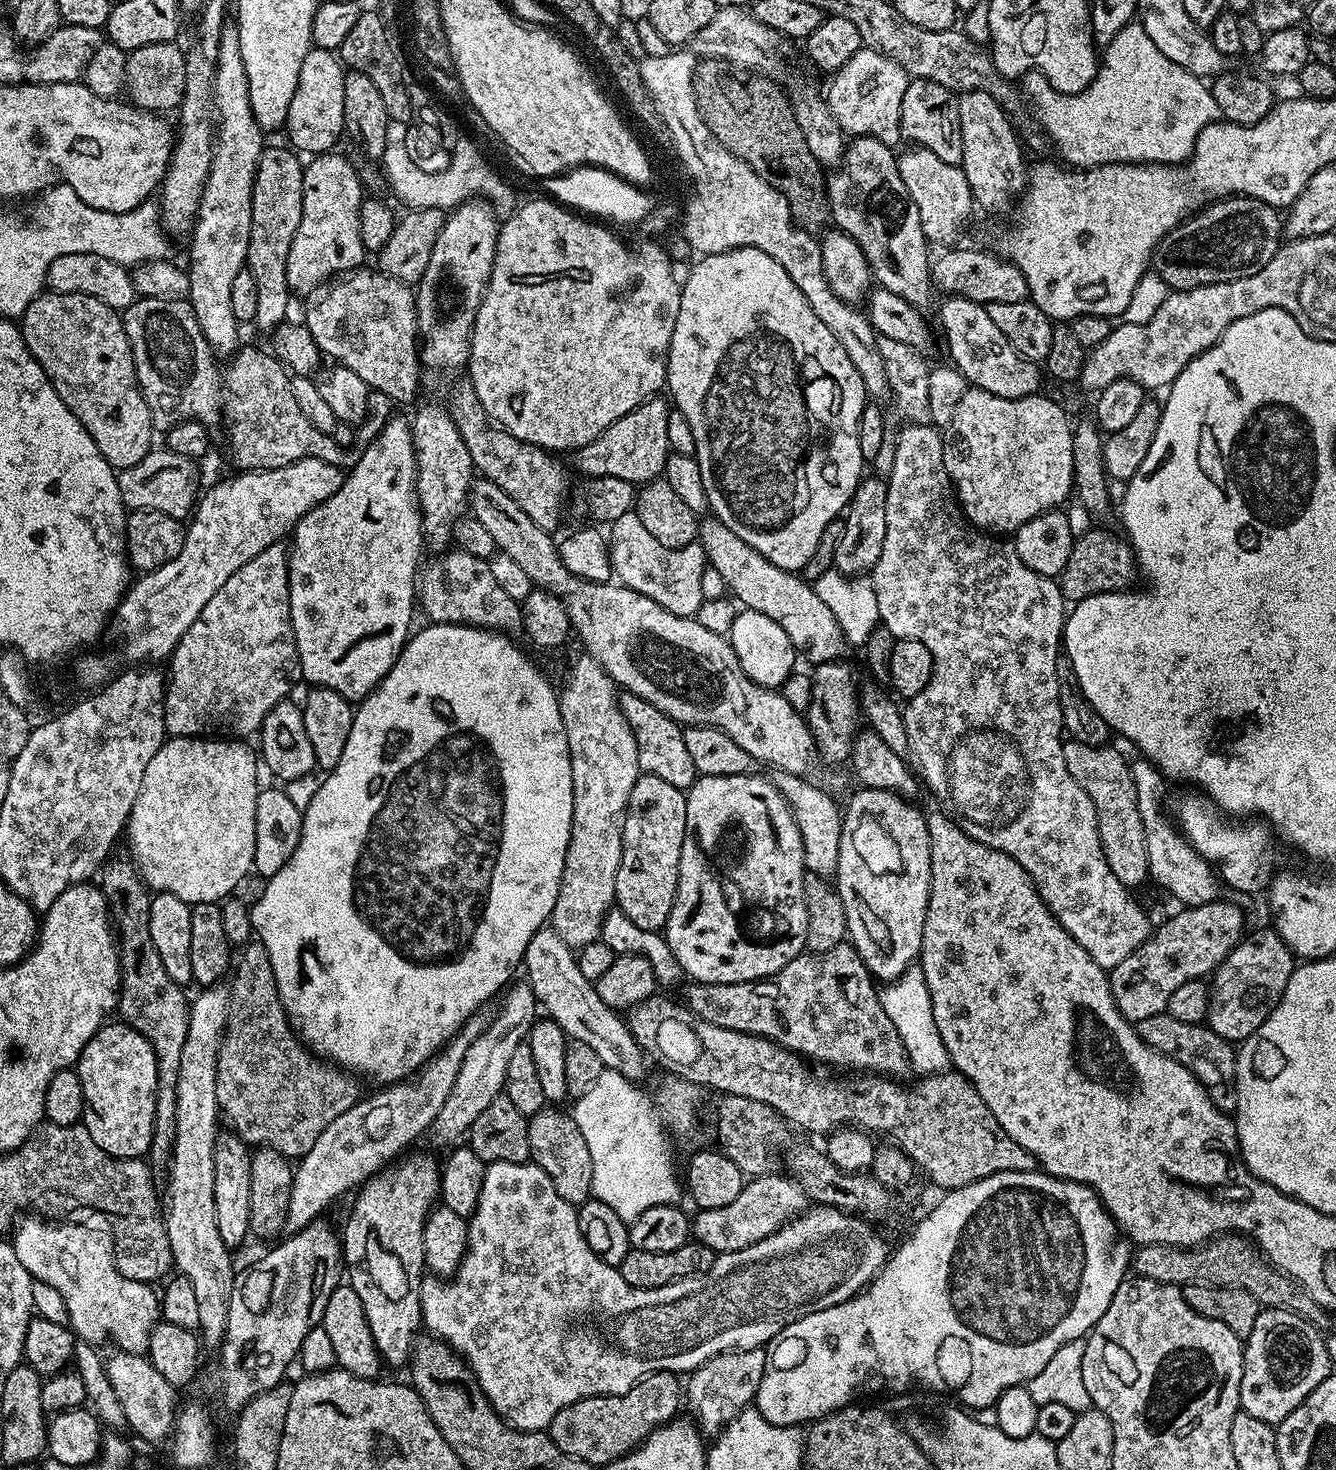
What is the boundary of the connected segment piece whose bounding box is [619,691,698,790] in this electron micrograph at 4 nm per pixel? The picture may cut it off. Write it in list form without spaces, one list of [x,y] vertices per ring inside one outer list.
[[[621,691],[619,697],[620,709],[638,746],[638,766],[641,773],[654,778],[663,778],[666,782],[670,782],[670,786],[678,786],[685,790],[691,788],[693,782],[698,779],[698,773],[694,761],[690,759],[689,751],[686,750],[684,728],[666,714],[662,714],[658,706],[646,702],[644,696]]]

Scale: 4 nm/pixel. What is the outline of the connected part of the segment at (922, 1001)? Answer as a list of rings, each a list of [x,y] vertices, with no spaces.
[[[919,966],[910,967],[897,980],[885,983],[880,992],[880,1001],[890,1022],[894,1022],[894,1027],[898,1030],[898,1038],[902,1038],[902,1046],[906,1046],[911,1071],[920,1072],[916,1074],[921,1077],[949,1071],[950,1061],[946,1054],[946,1046],[942,1046],[942,1038],[934,1022],[930,990]]]

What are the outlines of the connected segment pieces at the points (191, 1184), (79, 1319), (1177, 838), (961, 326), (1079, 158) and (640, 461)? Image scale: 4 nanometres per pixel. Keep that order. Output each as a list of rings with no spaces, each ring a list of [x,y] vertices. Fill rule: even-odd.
[[[208,986],[197,994],[196,1000],[191,1001],[188,1010],[188,1029],[186,1030],[186,1046],[182,1046],[182,1062],[180,1063],[180,1073],[178,1074],[178,1082],[176,1083],[176,1133],[172,1139],[172,1154],[166,1165],[168,1171],[168,1206],[166,1202],[166,1211],[163,1213],[164,1225],[168,1231],[168,1241],[170,1242],[170,1250],[172,1251],[172,1263],[175,1271],[179,1275],[184,1276],[190,1282],[190,1286],[194,1289],[194,1295],[198,1301],[198,1329],[199,1335],[202,1337],[205,1345],[213,1344],[219,1346],[224,1342],[226,1334],[226,1318],[230,1318],[230,1294],[234,1290],[234,1282],[236,1281],[237,1269],[232,1268],[233,1253],[222,1242],[222,1234],[218,1234],[218,1214],[214,1214],[214,1150],[216,1149],[216,1137],[218,1129],[216,1129],[216,1119],[221,1119],[222,1113],[218,1106],[218,1098],[216,1097],[216,1071],[218,1070],[218,1058],[220,1057],[220,1044],[224,1041],[224,1027],[228,1021],[228,997],[229,989],[224,986]]]
[[[28,1214],[15,1225],[10,1243],[14,1254],[18,1254],[18,1262],[26,1266],[33,1281],[40,1283],[41,1280],[46,1287],[53,1288],[60,1295],[60,1300],[68,1311],[67,1323],[81,1341],[100,1346],[103,1340],[113,1340],[119,1351],[147,1353],[150,1334],[161,1319],[159,1295],[155,1291],[152,1293],[153,1289],[149,1285],[124,1276],[112,1254],[113,1235],[107,1227],[91,1228],[88,1224],[51,1224],[48,1220],[51,1219]]]
[[[1136,758],[1136,761],[1133,759],[1130,767],[1136,783],[1138,810],[1142,814],[1142,826],[1146,834],[1149,877],[1153,881],[1156,879],[1174,899],[1181,900],[1179,902],[1181,905],[1194,908],[1211,903],[1221,895],[1221,881],[1213,865],[1193,850],[1191,842],[1170,819],[1166,811],[1166,800],[1163,800],[1160,794],[1160,791],[1166,787],[1164,776],[1150,761],[1143,758]],[[1164,808],[1166,813],[1164,813]]]
[[[948,296],[940,304],[940,324],[944,327],[944,340],[948,343],[951,363],[971,387],[1011,400],[1035,396],[1041,391],[1037,361],[1018,354],[1018,350],[1006,342],[1006,334],[994,326],[985,305],[961,296]]]
[[[1129,22],[1115,38],[1109,42],[1108,47],[1103,49],[1102,59],[1099,61],[1099,68],[1094,79],[1082,91],[1074,94],[1060,93],[1044,77],[1043,73],[1033,70],[1026,77],[1028,83],[1028,96],[1032,99],[1032,108],[1036,111],[1036,116],[1040,119],[1039,127],[1046,133],[1049,141],[1065,156],[1069,165],[1077,169],[1097,168],[1099,164],[1182,164],[1196,150],[1196,139],[1200,132],[1206,130],[1211,124],[1217,123],[1221,119],[1218,110],[1218,102],[1214,102],[1211,87],[1201,77],[1195,76],[1193,72],[1187,72],[1178,62],[1166,58],[1154,42],[1150,42],[1150,34],[1146,34],[1143,24],[1139,22]]]
[[[653,398],[646,401],[645,404],[640,404],[630,414],[618,418],[618,422],[606,426],[606,430],[602,434],[598,434],[598,438],[594,438],[589,444],[583,444],[580,447],[575,453],[576,464],[585,472],[585,477],[622,478],[634,486],[643,486],[663,473],[670,451],[666,438],[666,418],[670,411],[670,404],[667,399],[664,399],[665,401],[660,399]]]

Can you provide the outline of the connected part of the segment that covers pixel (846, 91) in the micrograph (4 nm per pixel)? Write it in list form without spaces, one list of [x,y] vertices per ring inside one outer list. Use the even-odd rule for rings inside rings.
[[[860,47],[858,54],[846,62],[831,77],[832,85],[826,92],[828,106],[838,126],[849,137],[873,136],[883,144],[896,146],[901,143],[900,115],[902,114],[902,94],[906,94],[906,86],[910,77],[902,65],[886,54]]]

